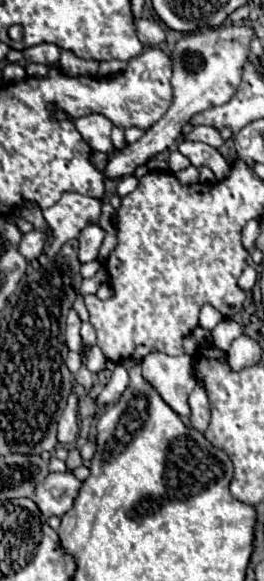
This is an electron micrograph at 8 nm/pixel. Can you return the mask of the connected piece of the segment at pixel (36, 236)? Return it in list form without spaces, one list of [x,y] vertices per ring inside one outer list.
[[[33,229],[29,233],[23,235],[23,241],[19,245],[19,251],[29,259],[37,259],[41,253],[43,253],[43,247],[47,243],[47,233],[45,231],[39,231],[39,229]]]

